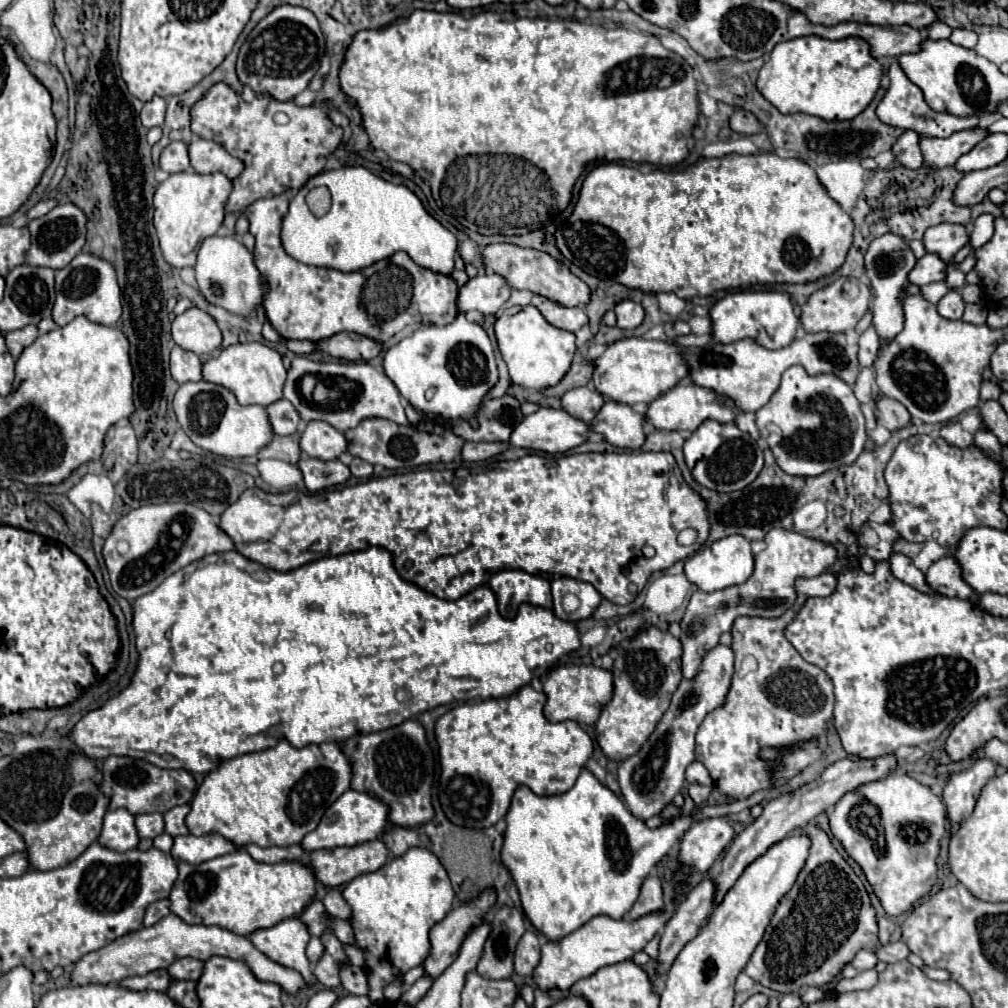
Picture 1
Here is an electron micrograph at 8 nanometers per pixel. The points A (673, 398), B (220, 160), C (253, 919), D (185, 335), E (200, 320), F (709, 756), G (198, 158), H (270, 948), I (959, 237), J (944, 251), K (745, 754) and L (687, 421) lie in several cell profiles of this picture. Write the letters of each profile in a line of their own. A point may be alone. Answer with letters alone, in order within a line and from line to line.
A L
B G
C
D E
F K
H
I J

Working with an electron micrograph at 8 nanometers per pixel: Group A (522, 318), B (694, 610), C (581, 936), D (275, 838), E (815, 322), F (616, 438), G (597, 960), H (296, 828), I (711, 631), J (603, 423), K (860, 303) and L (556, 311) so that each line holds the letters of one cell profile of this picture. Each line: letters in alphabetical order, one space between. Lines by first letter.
A
B I
C G
D H
E K
F J
L

